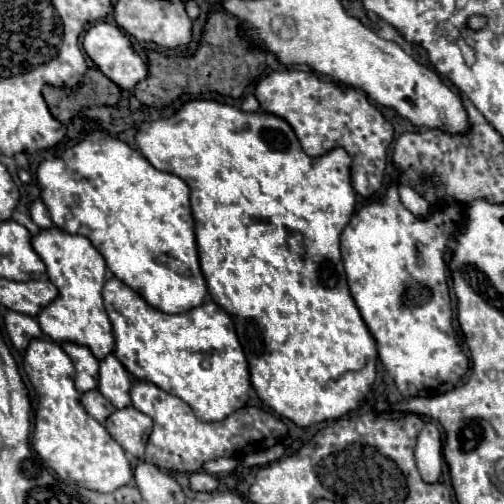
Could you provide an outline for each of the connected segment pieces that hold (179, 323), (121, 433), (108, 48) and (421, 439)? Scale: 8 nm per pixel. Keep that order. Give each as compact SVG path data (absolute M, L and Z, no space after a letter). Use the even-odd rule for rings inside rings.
M110 278L104 284L102 296L110 322L114 326L114 338L116 338L114 354L132 376L136 376L138 380L152 382L162 390L166 390L168 394L182 398L194 410L194 414L204 422L224 420L230 412L246 404L250 390L248 362L238 342L232 318L216 302L206 302L184 314L164 314L152 308L136 290L132 290L118 278Z
M126 406L126 408L114 410L104 422L104 426L108 434L120 446L124 446L126 452L130 452L136 458L144 458L144 446L152 428L150 416L138 412L134 406Z
M96 22L94 26L88 28L88 32L84 34L84 50L86 54L94 60L94 64L110 78L114 80L120 88L130 90L134 88L140 80L144 80L148 76L148 64L144 62L142 56L136 54L136 50L130 44L130 36L116 24L110 22Z
M426 422L420 430L414 454L422 480L426 480L428 484L438 482L442 474L442 438L440 430L432 422Z

